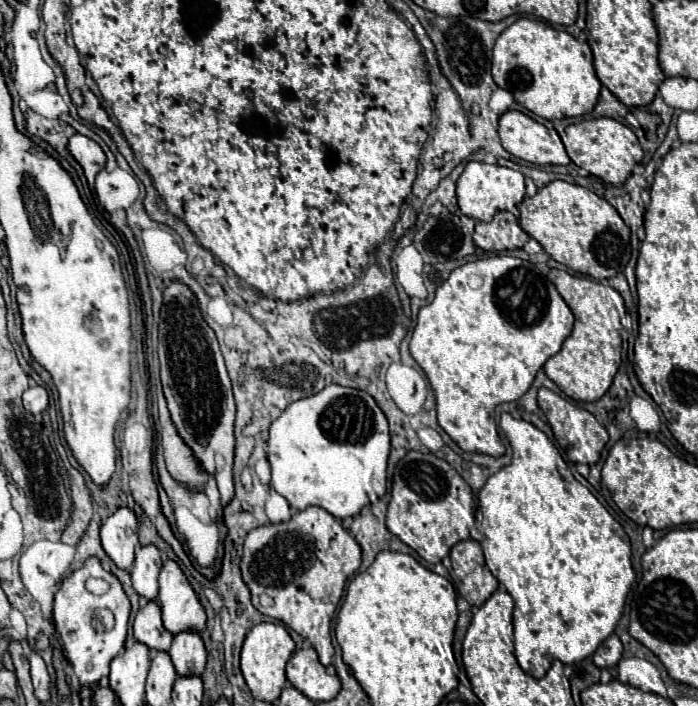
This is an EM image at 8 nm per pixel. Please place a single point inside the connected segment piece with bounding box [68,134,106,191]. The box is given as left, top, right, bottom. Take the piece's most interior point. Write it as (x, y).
(87, 152)

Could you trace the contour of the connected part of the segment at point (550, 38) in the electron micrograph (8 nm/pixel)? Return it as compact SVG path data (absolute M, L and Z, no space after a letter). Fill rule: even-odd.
M520 18L512 26L508 26L494 44L492 58L492 76L494 82L512 92L512 96L536 116L554 120L554 118L578 118L590 114L600 98L600 80L592 66L592 50L586 42L578 42L564 30L554 30L550 24L532 18Z

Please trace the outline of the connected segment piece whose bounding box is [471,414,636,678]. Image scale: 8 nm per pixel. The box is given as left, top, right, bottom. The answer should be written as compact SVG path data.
M502 414L500 428L512 446L512 462L508 466L504 466L502 470L498 470L496 474L492 474L488 478L488 482L484 484L484 488L480 490L480 494L477 496L478 509L484 514L484 520L472 530L471 537L480 543L484 558L486 558L486 566L490 568L490 572L498 578L498 582L514 598L514 604L516 604L516 608L514 608L514 646L516 646L518 664L522 666L522 670L526 674L530 674L534 678L542 678L548 672L550 662L554 658L558 658L562 664L578 664L586 656L594 654L598 644L614 632L614 628L622 616L622 610L624 610L626 594L636 579L631 563L632 546L624 528L608 514L608 510L596 500L596 496L572 476L562 454L558 452L558 448L552 444L552 440L542 430L538 430L532 422L516 420L510 414Z

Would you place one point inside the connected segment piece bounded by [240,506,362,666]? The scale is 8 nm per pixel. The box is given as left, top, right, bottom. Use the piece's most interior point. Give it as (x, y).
(296, 571)

